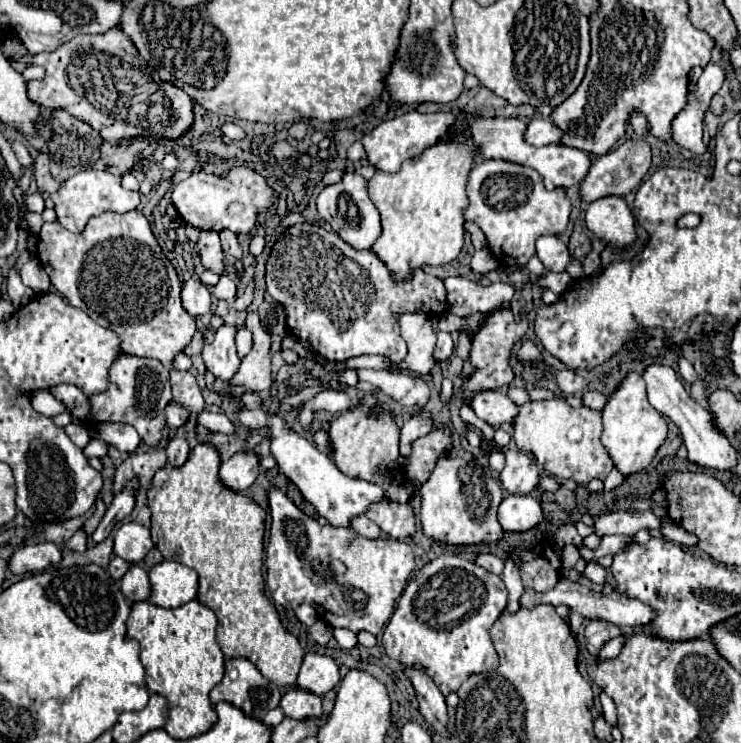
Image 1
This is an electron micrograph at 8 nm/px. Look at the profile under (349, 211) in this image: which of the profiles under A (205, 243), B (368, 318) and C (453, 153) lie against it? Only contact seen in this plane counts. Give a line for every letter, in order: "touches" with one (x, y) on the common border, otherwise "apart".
A: apart
B: touches (348, 243)
C: touches (378, 213)

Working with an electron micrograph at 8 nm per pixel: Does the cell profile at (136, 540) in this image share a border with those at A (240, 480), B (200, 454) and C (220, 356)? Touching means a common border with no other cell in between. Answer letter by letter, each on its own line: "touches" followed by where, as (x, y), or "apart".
A: apart
B: touches (151, 537)
C: apart

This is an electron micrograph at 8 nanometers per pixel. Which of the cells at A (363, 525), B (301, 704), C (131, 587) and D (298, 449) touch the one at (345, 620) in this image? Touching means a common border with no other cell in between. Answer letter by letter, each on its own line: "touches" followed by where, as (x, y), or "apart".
A: touches (364, 536)
B: apart
C: apart
D: touches (338, 527)

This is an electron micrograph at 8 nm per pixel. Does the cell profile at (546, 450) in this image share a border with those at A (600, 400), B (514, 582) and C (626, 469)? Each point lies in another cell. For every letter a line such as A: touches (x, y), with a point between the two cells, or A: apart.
A: touches (592, 408)
B: apart
C: touches (602, 442)

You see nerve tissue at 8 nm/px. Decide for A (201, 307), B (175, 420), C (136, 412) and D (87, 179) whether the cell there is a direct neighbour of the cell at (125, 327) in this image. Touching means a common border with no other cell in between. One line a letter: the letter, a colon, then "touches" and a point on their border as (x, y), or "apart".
A: touches (182, 304)
B: touches (182, 407)
C: touches (160, 363)
D: touches (90, 218)

